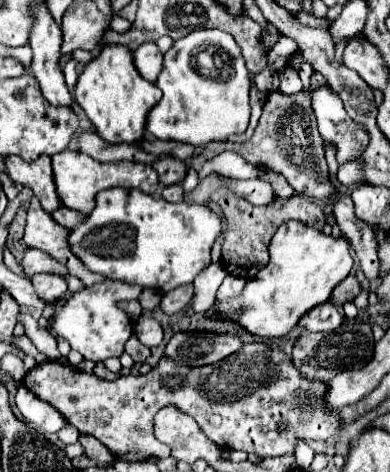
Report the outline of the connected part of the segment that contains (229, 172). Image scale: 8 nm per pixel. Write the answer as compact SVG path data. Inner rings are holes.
M222 152L216 158L208 160L200 170L198 170L198 178L202 180L204 176L212 174L212 172L220 172L224 176L232 176L232 178L258 178L258 168L250 166L248 162L244 162L238 154L234 152Z

